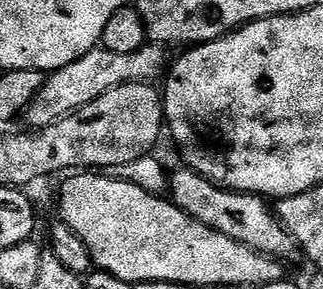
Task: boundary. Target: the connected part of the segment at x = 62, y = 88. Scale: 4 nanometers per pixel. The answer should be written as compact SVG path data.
M147 42L144 47L132 54L112 54L112 50L101 46L93 48L88 54L84 54L84 58L68 62L68 66L49 73L43 79L36 98L32 98L32 102L25 110L24 120L30 123L27 125L31 129L52 126L65 116L71 116L76 109L88 106L88 102L96 102L100 94L116 86L157 81L157 76L161 77L168 68L166 52L167 49L163 45L153 42Z

